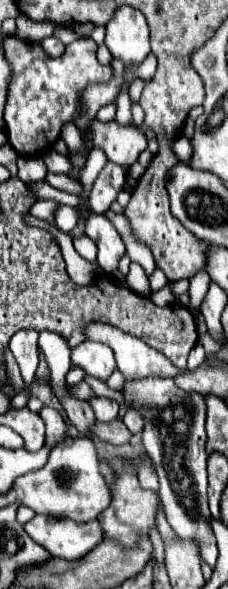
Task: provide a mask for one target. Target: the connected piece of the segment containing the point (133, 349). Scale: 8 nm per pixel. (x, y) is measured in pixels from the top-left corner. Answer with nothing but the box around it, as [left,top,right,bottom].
[88,323,182,381]

